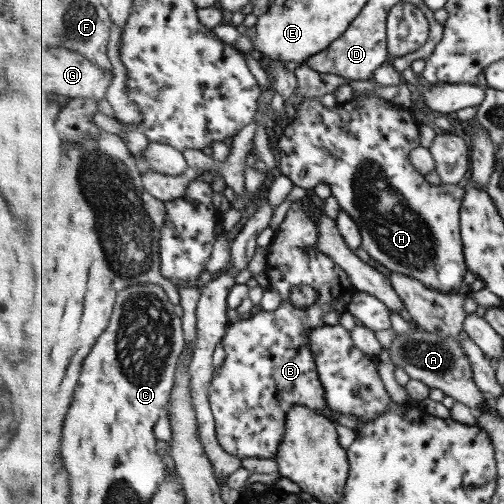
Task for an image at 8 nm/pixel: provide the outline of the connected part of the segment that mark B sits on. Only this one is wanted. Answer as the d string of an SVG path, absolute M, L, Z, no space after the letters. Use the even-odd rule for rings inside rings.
M307 195L301 200L292 203L291 206L289 206L289 210L287 211L283 221L277 227L273 243L270 245L268 251L268 267L266 270L271 281L269 286L274 286L279 290L279 292L281 292L281 298L283 298L281 307L273 313L263 312L263 310L260 310L258 313L254 312L251 316L242 317L241 320L236 323L230 323L229 327L227 327L225 338L221 341L223 348L225 348L227 358L223 365L223 369L215 369L215 376L213 376L213 384L211 384L209 398L217 422L218 442L226 452L229 452L229 454L239 459L260 458L275 460L275 457L279 454L279 447L281 447L283 437L285 437L288 413L294 408L294 406L306 406L307 408L319 413L327 413L330 410L330 404L326 397L326 388L323 387L322 379L319 378L318 366L315 361L314 352L311 349L311 345L309 345L309 338L311 338L311 330L315 330L317 326L339 325L339 319L341 316L345 313L350 313L350 304L353 302L353 298L355 298L355 293L358 293L360 290L357 290L354 282L350 279L350 274L347 274L347 271L343 270L342 266L339 266L333 258L327 256L327 254L318 249L319 229L316 223L316 218L312 216L312 210L314 208L315 206L311 203ZM305 285L312 286L319 293L319 298L317 298L317 302L315 302L311 308L297 308L297 306L293 306L293 302L291 302L292 292L294 292L296 286Z

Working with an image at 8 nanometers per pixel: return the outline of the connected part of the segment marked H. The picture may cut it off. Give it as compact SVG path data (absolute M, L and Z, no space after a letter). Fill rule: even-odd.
M353 95L351 100L339 104L335 109L327 109L321 104L321 98L304 98L295 109L295 119L289 124L285 124L281 129L278 138L278 153L280 167L278 173L291 178L291 180L304 189L314 189L317 185L325 183L332 188L332 196L338 201L340 208L347 211L351 218L354 218L362 232L362 247L372 256L374 264L384 271L400 272L407 274L411 278L420 280L427 288L451 293L465 289L463 280L467 274L466 255L464 242L462 239L462 206L466 200L465 184L431 184L426 175L421 174L411 162L410 154L415 148L421 146L419 140L419 126L417 118L413 117L411 109L399 107L395 103L382 100L377 95Z

